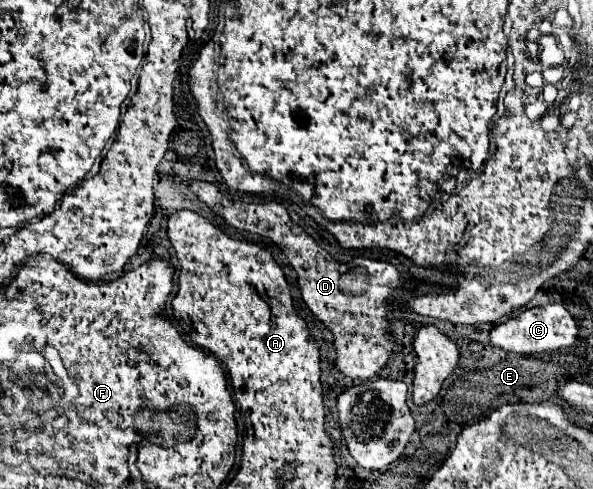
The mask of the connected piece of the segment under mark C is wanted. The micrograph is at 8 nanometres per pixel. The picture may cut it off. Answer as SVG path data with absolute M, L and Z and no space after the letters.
M547 304L541 308L529 308L507 322L501 322L491 328L489 344L507 352L517 354L539 354L549 350L569 348L577 342L577 324L563 304Z

